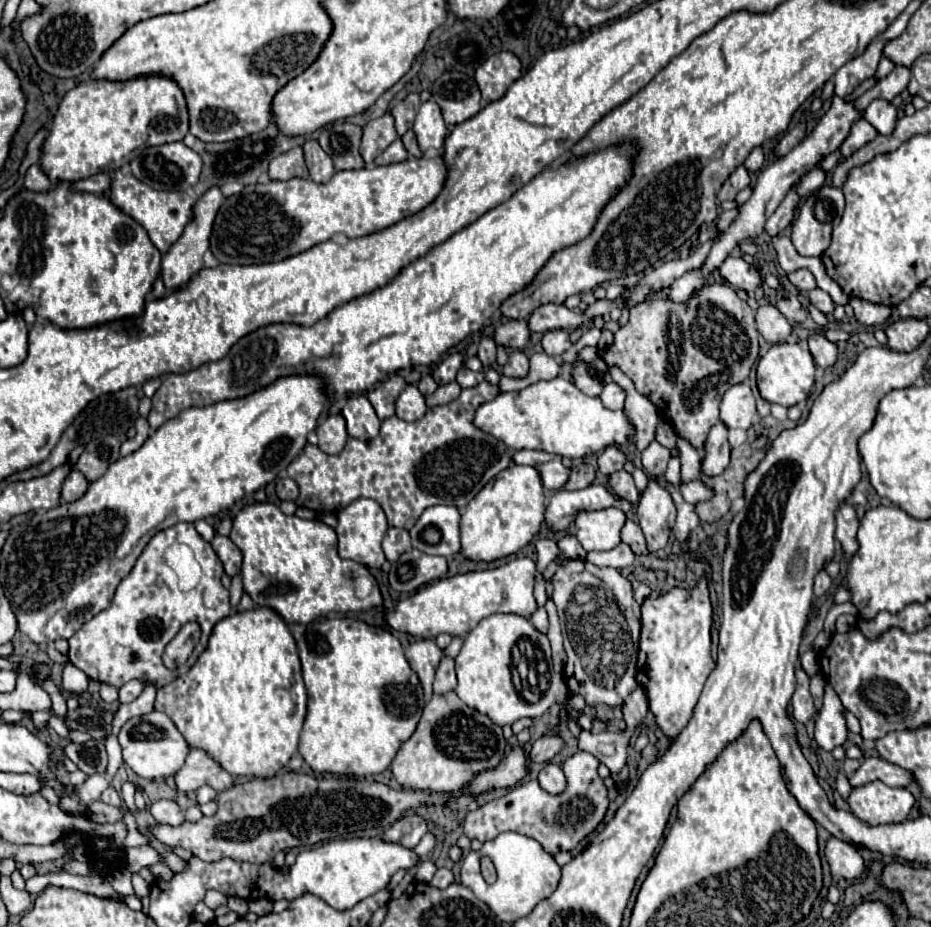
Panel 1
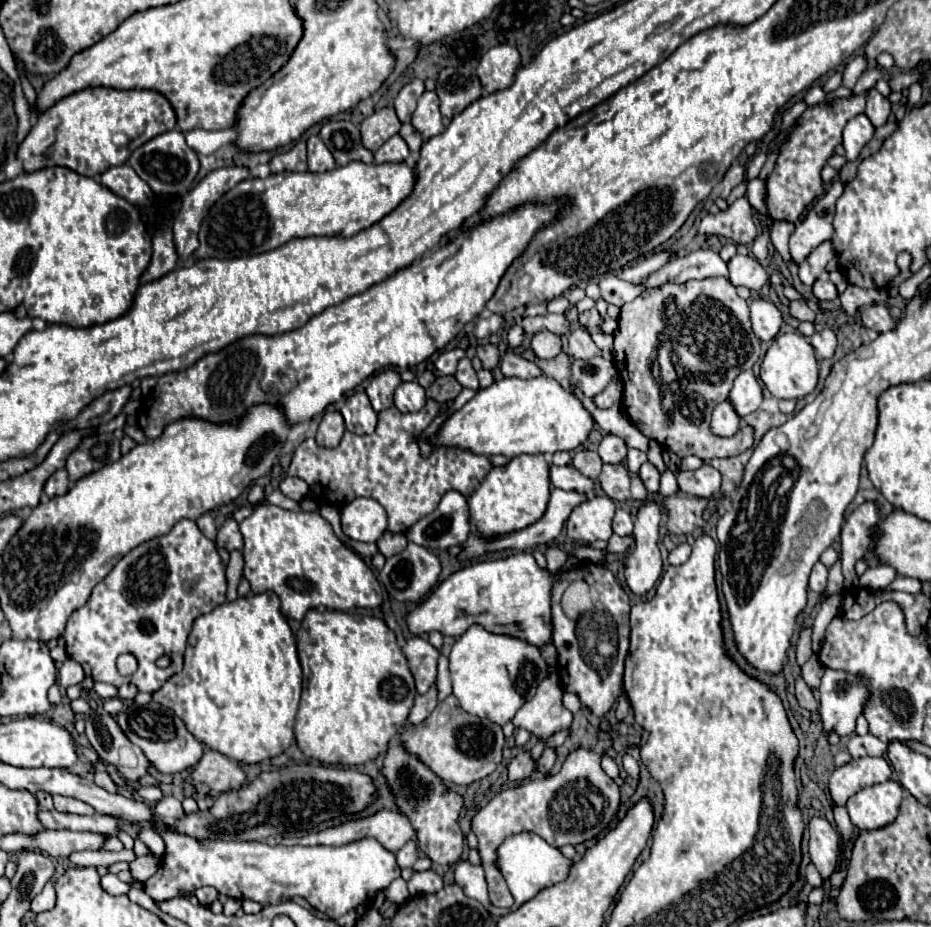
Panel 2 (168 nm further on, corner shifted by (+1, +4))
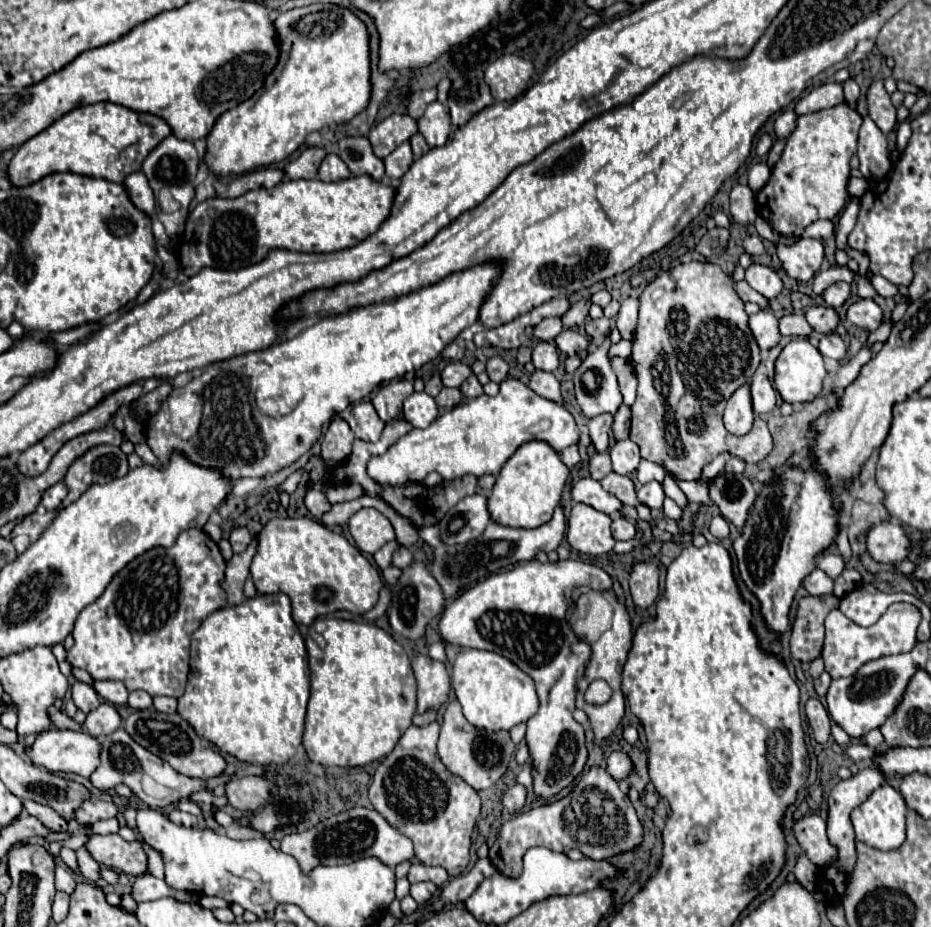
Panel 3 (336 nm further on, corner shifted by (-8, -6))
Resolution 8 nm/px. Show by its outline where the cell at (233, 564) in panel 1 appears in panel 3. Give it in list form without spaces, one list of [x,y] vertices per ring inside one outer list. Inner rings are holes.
[[[235,528],[233,532],[231,532],[231,536],[229,536],[229,542],[231,542],[231,546],[233,546],[233,552],[243,552],[247,546],[249,546],[249,542],[251,542],[251,534],[249,534],[249,530],[247,528]]]

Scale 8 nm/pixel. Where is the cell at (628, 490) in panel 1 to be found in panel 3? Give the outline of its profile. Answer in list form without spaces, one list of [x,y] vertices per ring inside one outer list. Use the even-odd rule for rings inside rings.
[[[609,472],[603,480],[601,480],[601,486],[611,492],[613,496],[617,496],[623,504],[627,506],[637,506],[637,496],[635,496],[635,486],[633,486],[633,480],[629,476],[621,476],[617,472]]]

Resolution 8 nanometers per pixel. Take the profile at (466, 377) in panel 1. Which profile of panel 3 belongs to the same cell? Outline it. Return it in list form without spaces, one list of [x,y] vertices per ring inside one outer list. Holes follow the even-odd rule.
[[[471,374],[471,376],[461,384],[459,390],[461,390],[461,394],[465,394],[467,398],[477,398],[477,396],[483,394],[483,386],[479,384],[479,380],[477,380],[475,374]]]

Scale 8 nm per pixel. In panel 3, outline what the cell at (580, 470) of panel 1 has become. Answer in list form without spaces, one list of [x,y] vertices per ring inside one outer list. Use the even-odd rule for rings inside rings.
[[[609,452],[595,454],[595,456],[589,460],[589,472],[591,472],[591,478],[593,478],[593,480],[601,480],[603,476],[607,476],[607,474],[611,472]]]

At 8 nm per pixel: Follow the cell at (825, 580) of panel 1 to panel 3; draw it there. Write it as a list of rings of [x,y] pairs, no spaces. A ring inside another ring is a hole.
[[[813,568],[813,570],[805,576],[803,588],[805,588],[811,596],[817,596],[817,594],[833,594],[833,580],[831,580],[823,570]]]

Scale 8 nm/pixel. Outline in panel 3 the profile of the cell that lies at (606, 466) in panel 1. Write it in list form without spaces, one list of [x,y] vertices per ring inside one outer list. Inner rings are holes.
[[[631,440],[615,442],[615,446],[611,448],[611,460],[613,460],[613,470],[615,470],[617,474],[631,476],[631,474],[637,470],[639,462],[641,462],[637,444],[631,442]]]

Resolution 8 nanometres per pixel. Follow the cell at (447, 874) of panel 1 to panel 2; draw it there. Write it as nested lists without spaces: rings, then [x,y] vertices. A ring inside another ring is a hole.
[[[426,870],[426,872],[416,872],[410,882],[408,882],[408,890],[410,894],[432,894],[432,892],[438,892],[442,888],[442,876],[436,874],[434,870]]]

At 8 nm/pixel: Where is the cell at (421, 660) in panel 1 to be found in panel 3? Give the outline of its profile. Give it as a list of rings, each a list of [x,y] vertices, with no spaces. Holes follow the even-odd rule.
[[[417,654],[411,660],[417,680],[417,714],[441,708],[451,692],[449,674],[443,662],[435,662],[429,656]]]

